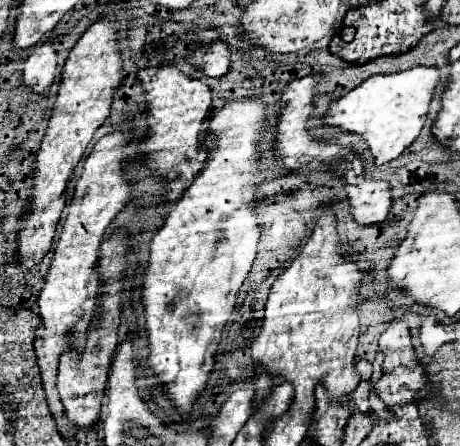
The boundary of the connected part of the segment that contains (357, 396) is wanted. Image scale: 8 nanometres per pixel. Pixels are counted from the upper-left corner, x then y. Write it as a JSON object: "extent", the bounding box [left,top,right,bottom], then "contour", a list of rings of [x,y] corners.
{"extent":[352,382,370,412],"contour":[[[362,382],[356,392],[352,394],[352,408],[358,410],[358,412],[370,412],[370,406],[368,406],[368,394],[370,394],[370,384],[368,382]]]}

